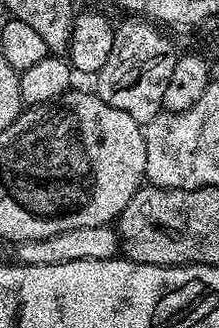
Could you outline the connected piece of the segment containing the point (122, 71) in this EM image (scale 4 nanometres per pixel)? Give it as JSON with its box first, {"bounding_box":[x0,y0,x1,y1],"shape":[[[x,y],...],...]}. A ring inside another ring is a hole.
{"bounding_box":[95,19,179,127],"shape":[[[129,19],[122,25],[118,24],[114,28],[115,47],[111,47],[111,56],[107,58],[107,63],[103,63],[100,73],[96,74],[95,92],[103,99],[103,103],[111,103],[111,107],[119,107],[119,111],[127,111],[131,119],[135,119],[144,127],[151,119],[155,119],[157,114],[162,112],[163,91],[167,91],[167,82],[171,79],[171,71],[175,71],[175,63],[179,56],[179,49],[176,49],[163,34],[160,33],[156,24],[145,19]]]}

